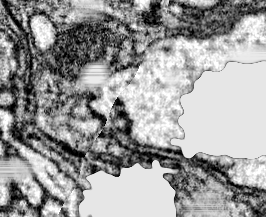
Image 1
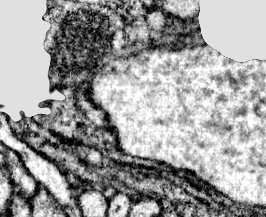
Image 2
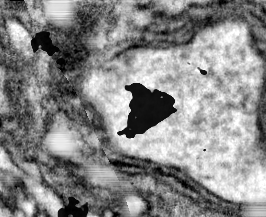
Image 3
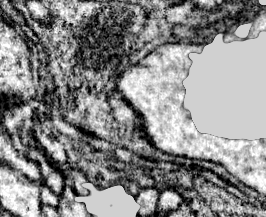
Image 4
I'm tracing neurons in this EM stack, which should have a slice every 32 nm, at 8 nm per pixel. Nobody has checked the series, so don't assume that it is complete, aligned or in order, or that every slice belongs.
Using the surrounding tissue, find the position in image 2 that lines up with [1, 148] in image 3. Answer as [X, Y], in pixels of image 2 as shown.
[5, 123]

